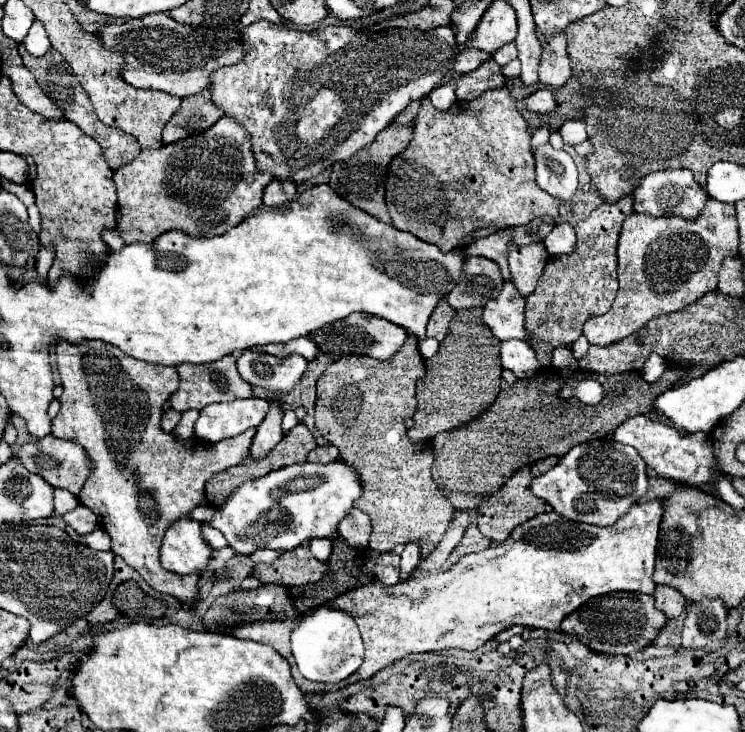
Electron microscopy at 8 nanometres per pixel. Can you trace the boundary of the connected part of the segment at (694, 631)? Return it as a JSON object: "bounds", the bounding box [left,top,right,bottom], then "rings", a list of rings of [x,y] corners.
{"bounds":[682,598,726,648],"rings":[[[704,598],[700,602],[690,602],[686,606],[686,618],[682,626],[682,646],[684,648],[704,648],[714,646],[726,636],[726,614],[722,600]]]}

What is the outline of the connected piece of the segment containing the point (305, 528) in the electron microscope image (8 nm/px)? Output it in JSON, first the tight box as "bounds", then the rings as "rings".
{"bounds":[210,460,362,556],"rings":[[[336,460],[330,464],[310,464],[310,462],[292,464],[272,474],[266,474],[262,478],[240,484],[240,488],[236,488],[236,492],[232,492],[220,508],[216,508],[216,514],[212,516],[210,526],[224,534],[224,538],[228,540],[228,546],[236,554],[250,556],[256,548],[292,550],[306,540],[328,538],[332,532],[336,532],[338,522],[354,506],[354,500],[360,498],[360,494],[362,494],[362,486],[354,468],[350,468],[342,460]]]}

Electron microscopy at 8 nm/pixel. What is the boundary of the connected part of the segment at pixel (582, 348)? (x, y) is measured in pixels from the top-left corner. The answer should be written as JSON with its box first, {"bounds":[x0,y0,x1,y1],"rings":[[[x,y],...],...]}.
{"bounds":[572,336,590,360],"rings":[[[580,336],[580,338],[578,338],[574,344],[572,344],[572,356],[574,356],[574,360],[582,360],[582,358],[586,356],[588,348],[590,348],[588,340],[586,340],[584,336]]]}

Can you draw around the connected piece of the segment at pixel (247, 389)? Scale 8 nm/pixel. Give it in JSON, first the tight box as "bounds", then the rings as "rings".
{"bounds":[170,356,252,412],"rings":[[[224,356],[216,360],[216,364],[180,364],[178,376],[180,376],[180,386],[178,390],[170,396],[170,404],[178,412],[186,412],[190,408],[202,410],[204,406],[212,402],[228,402],[228,400],[238,400],[238,398],[252,398],[252,386],[242,380],[242,376],[236,370],[236,358],[234,356]]]}

